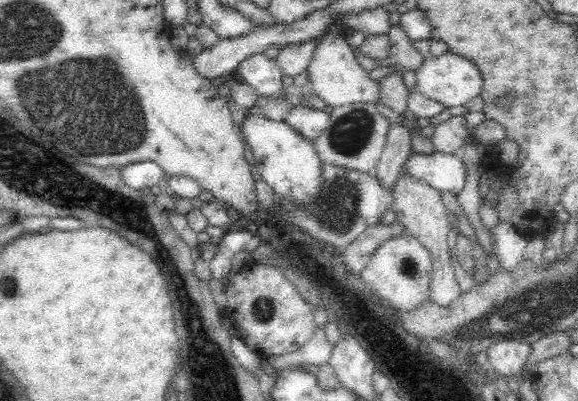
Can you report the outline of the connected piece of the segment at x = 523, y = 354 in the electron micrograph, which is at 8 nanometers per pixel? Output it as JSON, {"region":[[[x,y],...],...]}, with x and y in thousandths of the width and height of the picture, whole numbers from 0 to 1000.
{"region":[[[867,848],[841,870],[843,918],[869,940],[888,940],[901,930],[910,910],[919,863],[894,848]]]}

